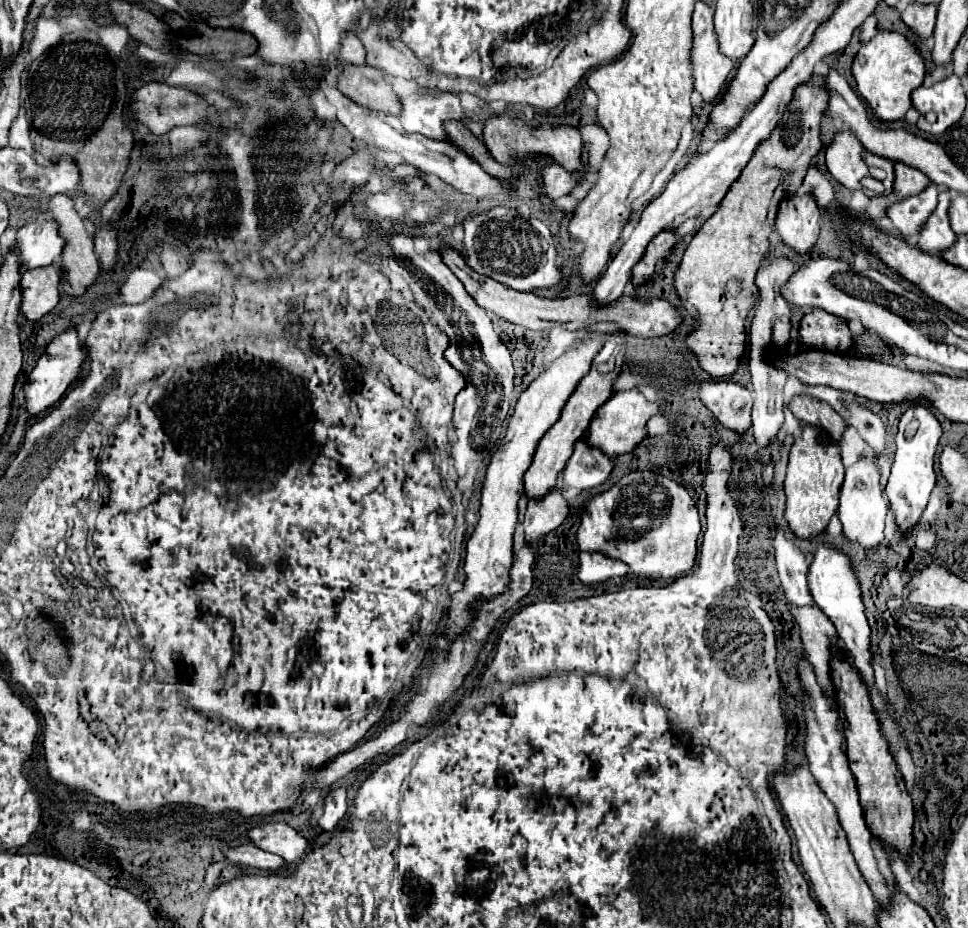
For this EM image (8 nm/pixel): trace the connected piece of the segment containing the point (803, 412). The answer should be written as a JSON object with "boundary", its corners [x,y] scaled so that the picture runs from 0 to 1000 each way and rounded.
{"boundary":[[[821,427],[815,435],[817,444],[821,446],[821,450],[830,457],[838,457],[838,459],[844,459],[844,461],[850,461],[852,468],[863,476],[867,478],[873,463],[875,463],[875,457],[873,453],[852,433],[846,433],[838,427]]]}

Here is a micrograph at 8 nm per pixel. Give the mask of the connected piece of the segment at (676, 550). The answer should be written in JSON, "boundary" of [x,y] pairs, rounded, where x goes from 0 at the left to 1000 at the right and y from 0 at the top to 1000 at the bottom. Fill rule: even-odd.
{"boundary":[[[652,509],[627,530],[611,537],[604,545],[596,571],[596,588],[600,593],[596,621],[602,629],[617,629],[635,621],[646,621],[652,612],[658,621],[699,623],[718,610],[722,571],[724,565],[718,539],[708,524],[683,511]]]}

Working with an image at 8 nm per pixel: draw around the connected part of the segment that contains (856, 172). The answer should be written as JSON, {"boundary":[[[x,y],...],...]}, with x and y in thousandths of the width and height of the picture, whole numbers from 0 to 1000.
{"boundary":[[[867,142],[863,144],[861,153],[854,157],[854,183],[877,205],[889,205],[898,213],[904,213],[906,209],[896,205],[889,194],[900,190],[898,181],[906,179],[916,185],[912,200],[916,207],[923,203],[923,175],[908,170],[900,164],[896,164],[887,151],[879,142]]]}

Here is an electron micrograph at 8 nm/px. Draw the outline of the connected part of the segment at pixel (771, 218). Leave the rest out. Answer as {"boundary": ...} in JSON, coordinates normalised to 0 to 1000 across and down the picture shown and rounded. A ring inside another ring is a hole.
{"boundary":[[[840,82],[838,88],[821,97],[821,106],[809,129],[803,134],[801,142],[796,142],[796,149],[784,155],[780,168],[745,216],[741,228],[726,239],[722,250],[718,250],[697,293],[695,308],[704,330],[710,341],[720,347],[718,356],[708,364],[710,373],[720,384],[722,394],[739,409],[755,407],[770,381],[770,343],[782,323],[780,317],[784,317],[780,297],[794,274],[799,239],[809,263],[823,274],[836,274],[844,261],[846,224],[840,211],[819,209],[825,205],[838,170],[848,162],[846,131],[856,106],[850,97],[850,88],[850,82]]]}

